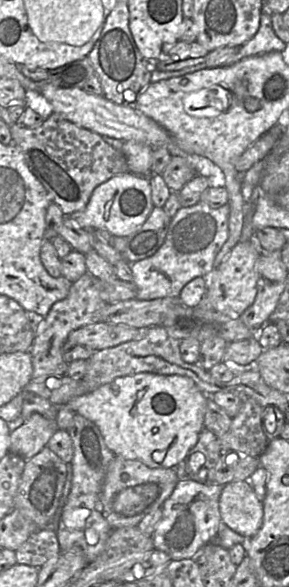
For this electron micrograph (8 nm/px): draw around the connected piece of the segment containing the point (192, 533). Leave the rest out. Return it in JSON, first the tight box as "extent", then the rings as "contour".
{"extent":[152,479,222,560],"contour":[[[190,479],[181,480],[170,497],[162,505],[162,517],[152,535],[156,550],[167,553],[172,560],[193,559],[208,543],[215,540],[220,524],[219,498],[222,485],[203,485]]]}

